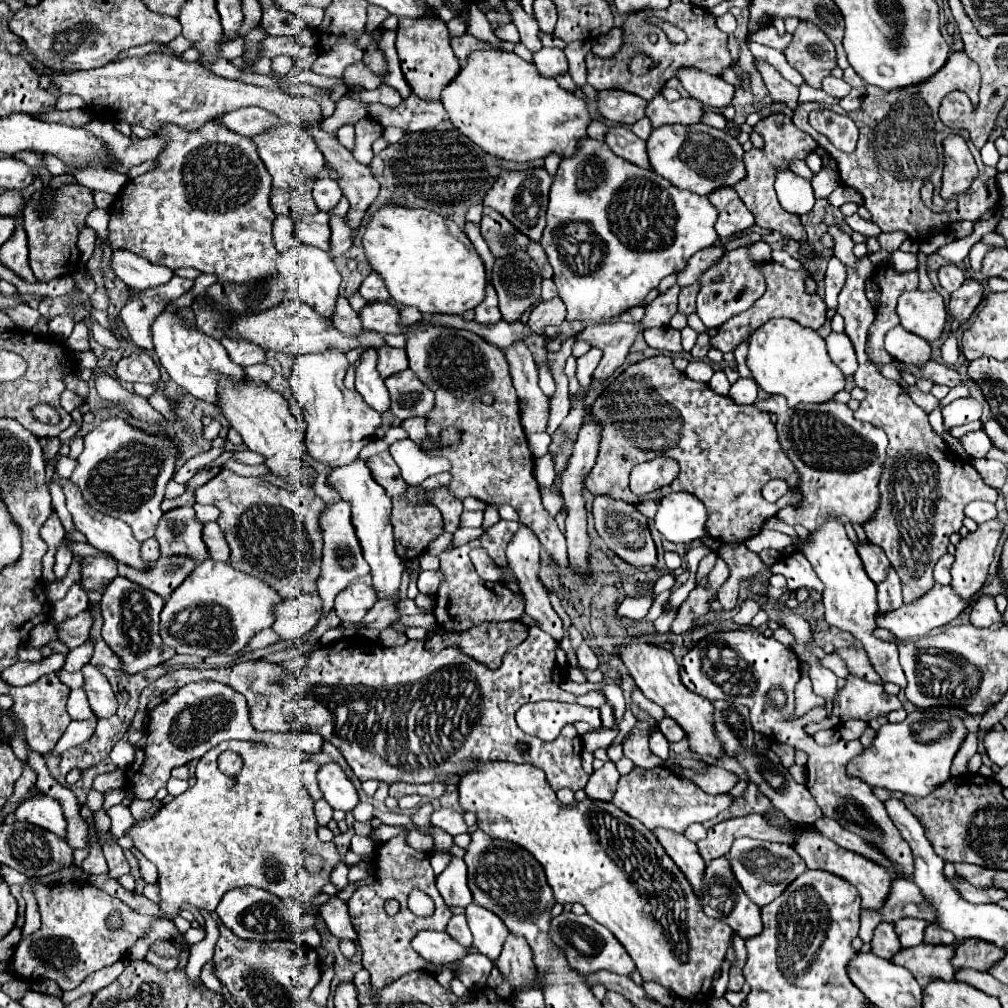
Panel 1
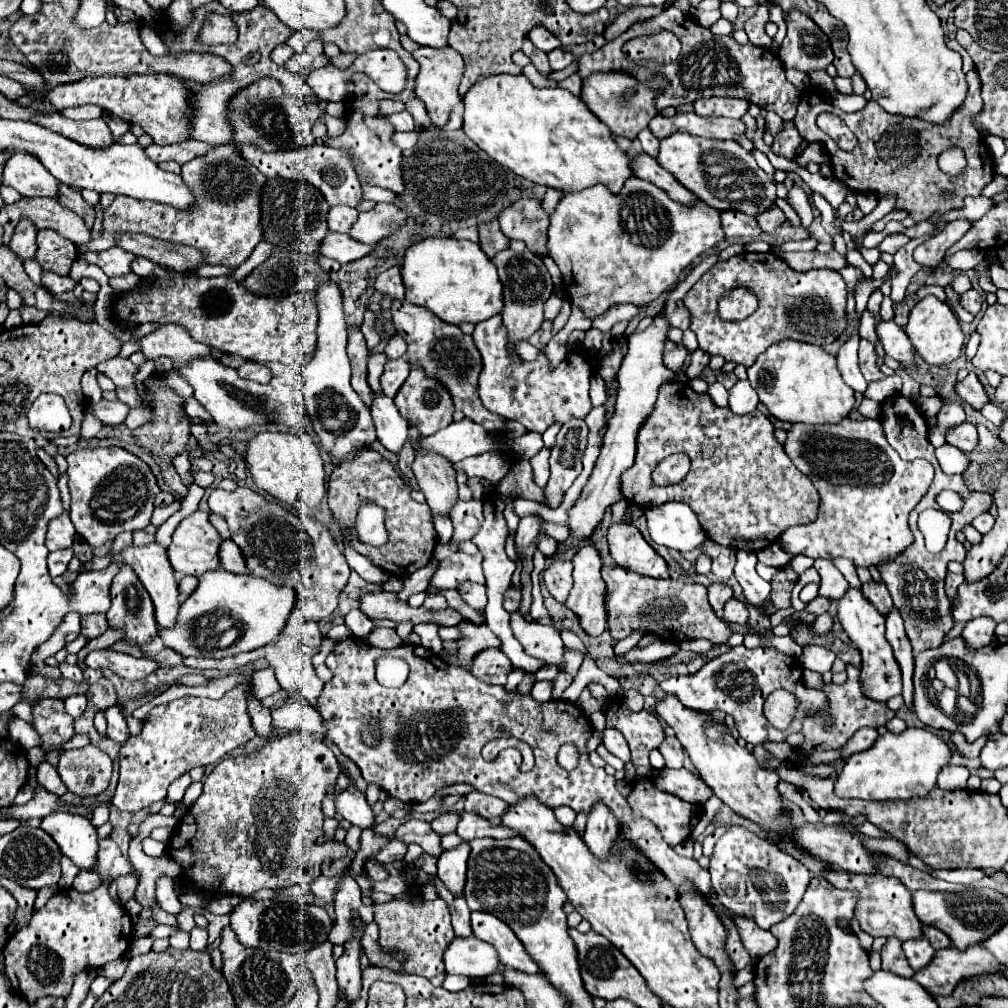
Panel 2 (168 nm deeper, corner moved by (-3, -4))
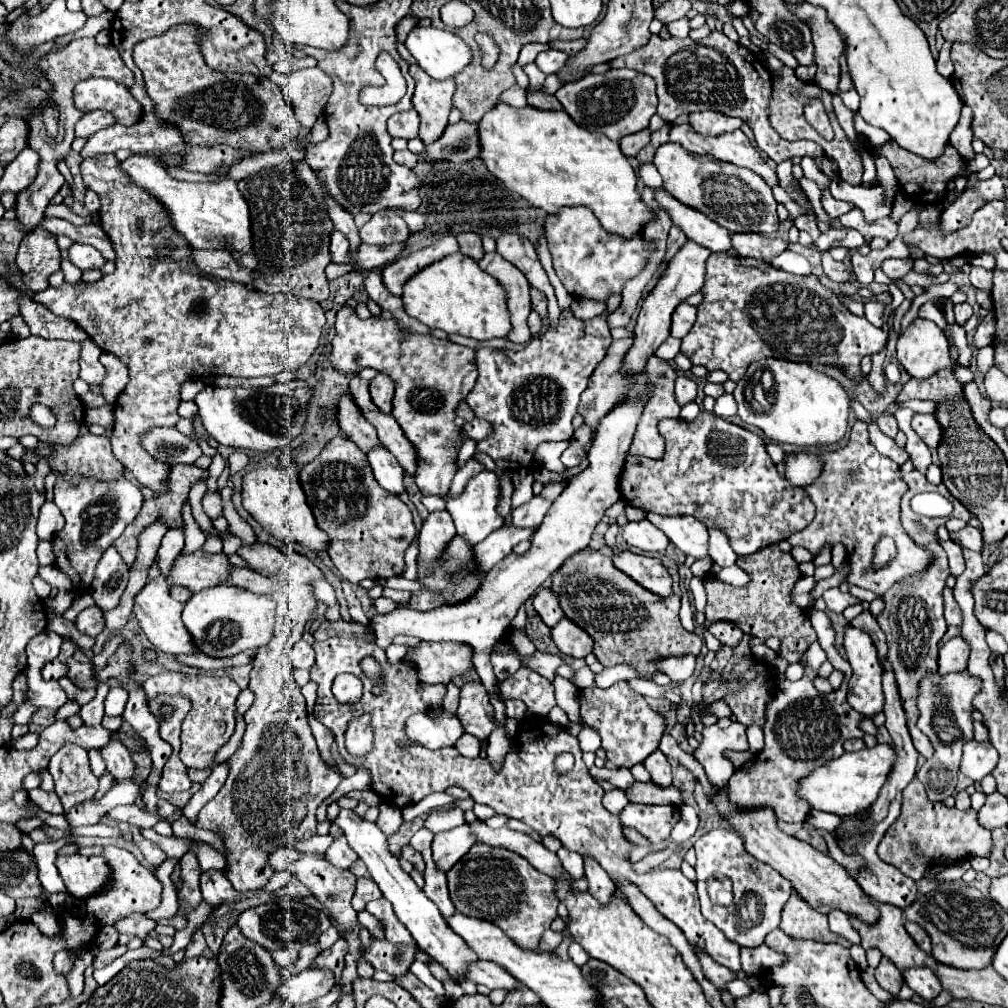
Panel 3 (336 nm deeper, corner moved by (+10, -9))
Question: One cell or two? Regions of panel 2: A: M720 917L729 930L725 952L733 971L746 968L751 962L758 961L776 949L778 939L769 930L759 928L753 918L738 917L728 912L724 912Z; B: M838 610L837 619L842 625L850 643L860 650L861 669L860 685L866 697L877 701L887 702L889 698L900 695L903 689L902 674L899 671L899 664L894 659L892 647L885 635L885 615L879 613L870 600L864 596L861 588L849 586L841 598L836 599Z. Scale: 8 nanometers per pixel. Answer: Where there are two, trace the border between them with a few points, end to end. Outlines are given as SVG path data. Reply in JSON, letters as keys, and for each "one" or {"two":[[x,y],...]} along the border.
{"A":{"two":[[728,913],[734,923],[738,937],[752,961]]},"B":"one"}

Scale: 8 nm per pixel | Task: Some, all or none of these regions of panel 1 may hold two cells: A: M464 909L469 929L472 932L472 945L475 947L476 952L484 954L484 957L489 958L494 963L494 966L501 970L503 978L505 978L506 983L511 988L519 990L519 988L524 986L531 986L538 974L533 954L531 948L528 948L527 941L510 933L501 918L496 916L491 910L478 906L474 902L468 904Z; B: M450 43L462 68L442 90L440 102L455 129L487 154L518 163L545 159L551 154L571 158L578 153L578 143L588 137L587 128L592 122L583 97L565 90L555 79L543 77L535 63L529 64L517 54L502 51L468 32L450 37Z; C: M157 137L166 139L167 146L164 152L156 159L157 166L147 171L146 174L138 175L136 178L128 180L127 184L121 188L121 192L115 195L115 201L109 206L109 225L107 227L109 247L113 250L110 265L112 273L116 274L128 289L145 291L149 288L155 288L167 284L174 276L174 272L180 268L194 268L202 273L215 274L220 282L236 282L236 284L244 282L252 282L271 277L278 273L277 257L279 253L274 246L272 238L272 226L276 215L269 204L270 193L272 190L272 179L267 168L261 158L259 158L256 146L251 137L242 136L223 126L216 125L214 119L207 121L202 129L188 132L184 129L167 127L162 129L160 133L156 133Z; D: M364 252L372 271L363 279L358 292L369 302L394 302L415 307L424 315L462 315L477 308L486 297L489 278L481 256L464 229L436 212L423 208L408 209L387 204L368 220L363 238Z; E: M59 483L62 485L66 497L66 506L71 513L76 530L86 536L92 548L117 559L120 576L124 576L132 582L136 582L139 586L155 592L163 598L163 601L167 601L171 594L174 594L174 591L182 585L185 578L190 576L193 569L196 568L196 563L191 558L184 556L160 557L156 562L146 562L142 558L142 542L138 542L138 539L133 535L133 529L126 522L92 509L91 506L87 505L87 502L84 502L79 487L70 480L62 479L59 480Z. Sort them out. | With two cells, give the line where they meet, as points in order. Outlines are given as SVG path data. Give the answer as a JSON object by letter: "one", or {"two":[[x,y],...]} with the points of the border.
{"A":{"two":[[510,933],[506,937],[502,950],[494,963]]},"B":{"two":[[499,50],[474,50],[463,65]]},"C":{"two":[[113,251],[126,249],[152,263],[163,265],[173,272]]},"D":{"two":[[372,271],[374,270],[383,280],[391,301]]},"E":{"two":[[118,563],[123,563],[140,570],[146,570],[151,563]]}}

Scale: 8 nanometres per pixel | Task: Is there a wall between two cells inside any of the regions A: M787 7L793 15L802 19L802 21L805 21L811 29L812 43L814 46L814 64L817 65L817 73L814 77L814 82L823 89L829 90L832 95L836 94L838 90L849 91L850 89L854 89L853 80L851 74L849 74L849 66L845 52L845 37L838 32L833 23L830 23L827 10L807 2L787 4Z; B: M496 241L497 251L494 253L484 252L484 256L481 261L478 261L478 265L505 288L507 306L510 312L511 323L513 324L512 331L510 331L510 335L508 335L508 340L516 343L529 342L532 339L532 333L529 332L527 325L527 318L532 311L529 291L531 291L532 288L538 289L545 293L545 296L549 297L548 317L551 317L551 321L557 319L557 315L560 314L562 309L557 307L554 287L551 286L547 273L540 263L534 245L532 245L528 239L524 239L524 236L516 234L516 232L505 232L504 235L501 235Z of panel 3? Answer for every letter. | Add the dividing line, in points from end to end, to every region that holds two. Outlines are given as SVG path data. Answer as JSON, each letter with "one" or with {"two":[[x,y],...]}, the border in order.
{"A":{"two":[[844,50],[839,58],[840,75],[838,89]]},"B":{"two":[[496,252],[511,262],[532,287]]}}

